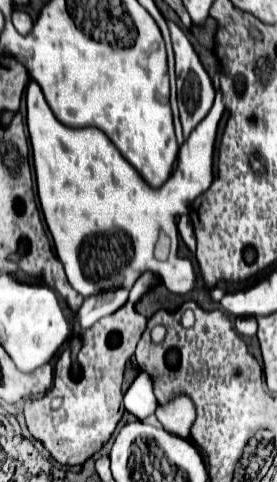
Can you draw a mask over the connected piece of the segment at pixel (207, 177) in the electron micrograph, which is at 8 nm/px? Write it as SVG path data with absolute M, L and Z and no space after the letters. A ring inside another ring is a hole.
M37 82L29 84L29 88L27 88L27 128L29 128L29 138L31 138L31 146L33 146L37 194L39 194L39 202L43 208L45 222L53 236L55 252L65 266L69 284L81 296L87 298L87 296L95 296L95 294L101 294L107 290L117 290L117 288L131 290L135 280L147 270L161 274L165 286L173 294L187 294L193 288L195 270L187 258L179 256L179 232L177 232L175 218L187 214L191 202L197 196L201 196L203 192L207 192L213 182L215 138L217 138L217 128L223 118L223 112L225 112L225 102L223 102L223 92L219 90L211 112L201 120L201 124L191 132L191 136L181 146L183 160L179 160L173 176L161 188L151 188L99 128L73 130L73 128L61 124L53 116L39 84ZM161 232L171 238L169 254L163 260L159 260L155 256L155 246L157 246Z

